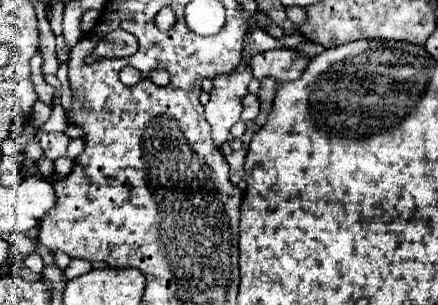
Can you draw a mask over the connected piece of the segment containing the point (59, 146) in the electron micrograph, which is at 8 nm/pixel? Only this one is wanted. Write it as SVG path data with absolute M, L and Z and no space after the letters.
M45 130L37 132L37 140L39 140L45 156L51 158L51 160L57 160L59 156L65 156L67 146L71 142L71 138L65 132L45 132Z

